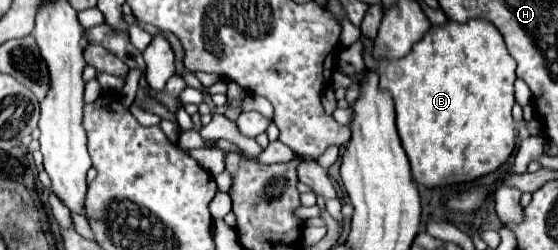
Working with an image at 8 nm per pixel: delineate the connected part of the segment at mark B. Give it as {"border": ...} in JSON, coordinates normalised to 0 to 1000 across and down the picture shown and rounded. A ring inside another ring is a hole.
{"border":[[[849,72],[849,80],[839,80],[832,96],[821,96],[814,80],[803,80],[799,96],[792,104],[774,104],[753,168],[746,168],[735,200],[731,224],[724,232],[713,232],[713,240],[672,240],[656,200],[651,204],[651,236],[658,272],[674,272],[677,296],[681,296],[681,352],[695,360],[706,392],[706,416],[710,416],[710,512],[713,512],[713,536],[717,536],[717,560],[720,560],[720,584],[731,616],[731,640],[735,640],[735,664],[738,664],[738,704],[746,728],[760,736],[765,752],[776,748],[810,748],[823,736],[823,728],[849,728],[867,704],[867,696],[878,696],[885,688],[892,664],[900,664],[910,624],[918,616],[921,600],[921,480],[918,480],[918,424],[921,424],[921,320],[925,320],[925,256],[921,256],[921,232],[914,224],[914,208],[907,200],[907,176],[900,160],[900,136],[882,104],[875,96],[875,80],[864,80],[864,72]]]}

